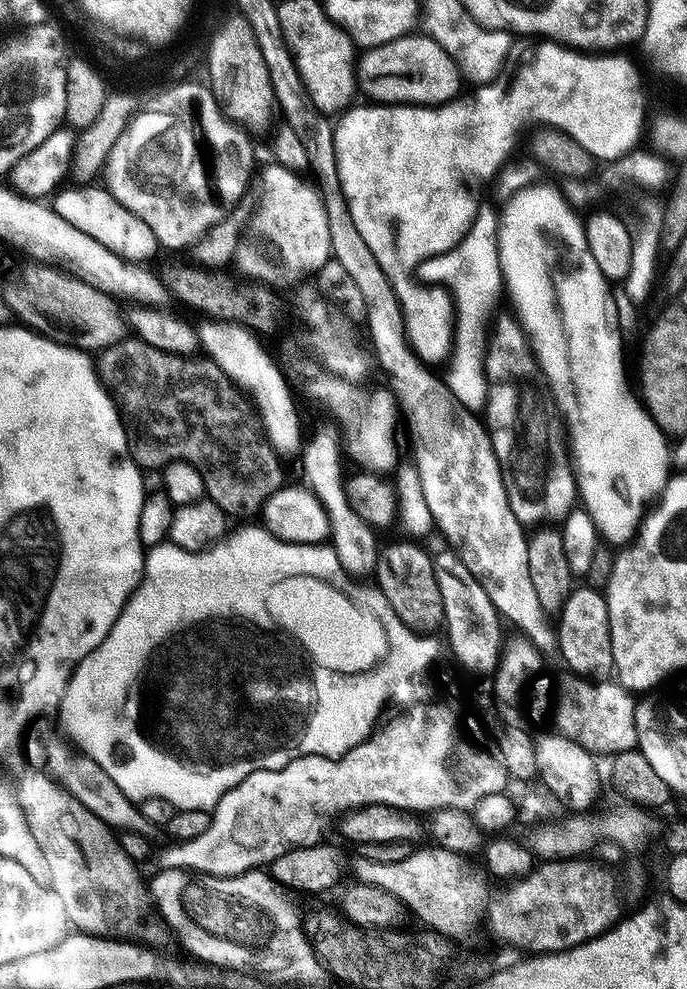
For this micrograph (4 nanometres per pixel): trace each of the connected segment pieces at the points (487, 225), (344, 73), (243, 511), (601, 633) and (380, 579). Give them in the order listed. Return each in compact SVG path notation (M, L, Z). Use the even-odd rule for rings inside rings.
M484 206L477 207L476 217L474 218L474 222L470 226L470 230L464 235L459 242L453 246L450 250L446 250L442 254L438 254L434 258L430 258L426 262L422 262L416 268L414 273L416 279L419 281L423 281L425 284L429 285L439 285L441 288L445 288L448 292L451 293L451 297L454 301L454 339L451 341L451 349L450 349L450 359L447 361L446 366L448 366L448 376L446 375L446 383L449 391L452 393L452 397L455 400L456 404L459 405L461 409L467 410L469 413L476 414L485 407L486 403L486 383L487 377L484 368L485 361L485 349L486 349L486 341L489 339L490 335L490 323L488 324L488 319L492 316L492 307L496 304L496 298L501 296L502 294L502 277L500 275L500 255L498 254L498 230L500 229L500 222L498 219L497 209L492 208L484 208Z
M327 3L304 4L286 20L288 47L296 60L308 91L322 109L325 117L343 121L355 108L361 107L362 97L358 86L358 66L362 50L350 38L344 27L338 26L330 14Z
M125 338L103 349L98 368L107 387L118 397L123 411L136 419L141 434L148 439L140 440L137 444L135 441L134 444L134 459L141 469L164 470L168 464L180 461L201 469L207 495L229 518L259 517L263 513L264 504L279 488L285 487L285 461L268 441L251 399L213 360L196 354L179 356L158 350L158 346L150 346L150 342L145 340Z
M592 586L575 587L559 607L558 624L554 631L558 640L559 657L582 678L606 682L613 675L612 642L609 634L608 607L603 593Z
M388 544L379 549L379 556L374 569L375 587L384 595L384 602L388 605L391 615L400 619L413 630L424 630L427 624L439 625L443 621L442 598L438 592L432 570L431 555L419 548L420 544Z

